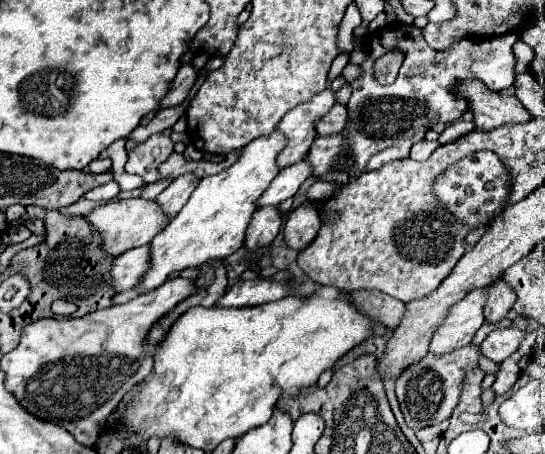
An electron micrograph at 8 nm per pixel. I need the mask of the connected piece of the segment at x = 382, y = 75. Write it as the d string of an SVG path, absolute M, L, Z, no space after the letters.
M394 51L394 53L386 53L384 57L380 57L380 59L376 61L376 77L378 77L378 81L380 81L382 85L394 83L396 75L398 75L400 61L402 61L402 57L400 57L400 53L396 53L396 51Z

